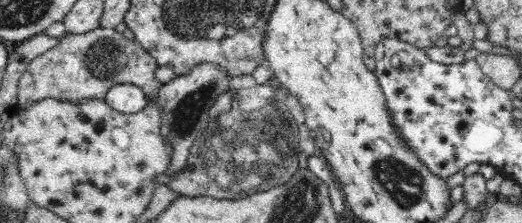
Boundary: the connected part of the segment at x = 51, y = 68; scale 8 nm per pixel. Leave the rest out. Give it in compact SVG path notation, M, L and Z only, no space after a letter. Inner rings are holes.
M96 28L83 34L68 34L61 36L60 41L35 57L24 70L18 82L18 103L20 110L32 105L40 99L53 97L60 101L73 101L80 99L105 99L110 87L116 84L132 83L143 89L147 97L156 97L163 86L154 78L154 69L158 67L154 56L150 55L135 39L131 40L114 30L114 28Z

